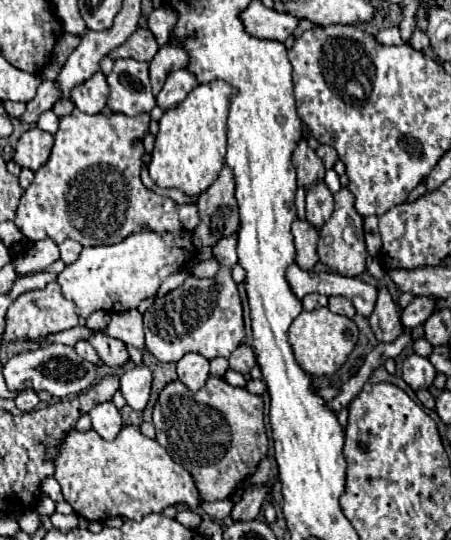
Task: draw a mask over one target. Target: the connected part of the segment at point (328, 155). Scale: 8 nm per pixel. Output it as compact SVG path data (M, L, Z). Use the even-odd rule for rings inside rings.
M320 145L320 147L316 149L316 153L318 153L318 157L322 159L322 163L324 163L326 169L332 169L332 167L334 167L338 155L336 155L336 151L334 151L330 145Z

